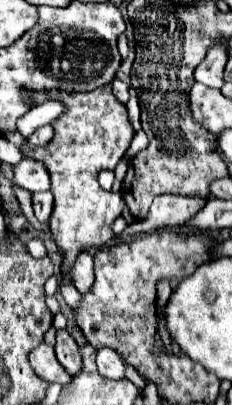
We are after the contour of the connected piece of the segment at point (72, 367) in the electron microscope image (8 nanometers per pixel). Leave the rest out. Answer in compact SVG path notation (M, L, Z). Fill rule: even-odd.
M58 330L56 334L56 358L66 368L66 372L70 372L70 376L76 376L82 370L78 344L66 330Z

